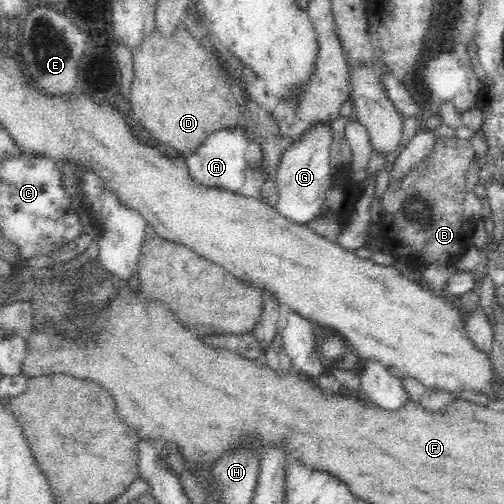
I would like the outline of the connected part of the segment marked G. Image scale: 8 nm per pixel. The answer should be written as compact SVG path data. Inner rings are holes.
M316 123L305 130L302 136L293 142L282 154L275 174L278 200L274 208L278 214L292 222L306 225L320 214L324 192L330 184L330 144L332 127Z

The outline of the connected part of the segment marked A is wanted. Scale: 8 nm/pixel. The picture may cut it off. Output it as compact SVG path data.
M241 123L236 124L234 128L220 128L212 132L204 143L186 157L190 176L196 181L196 184L201 184L206 188L218 188L238 193L249 172L246 148L248 148L248 138Z

